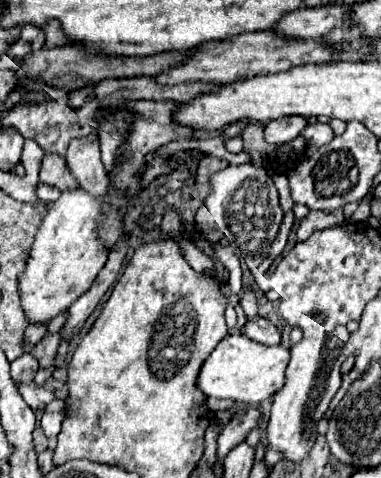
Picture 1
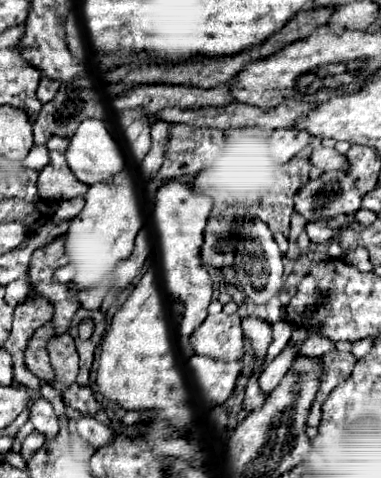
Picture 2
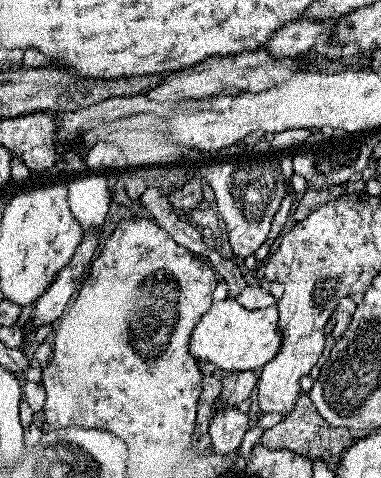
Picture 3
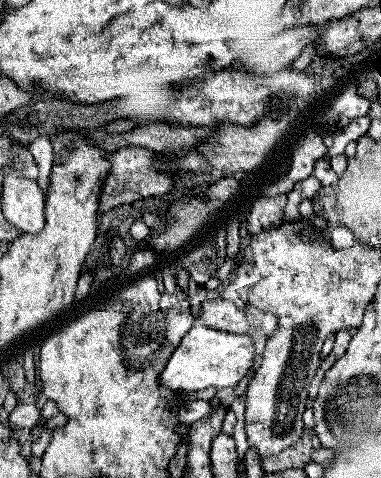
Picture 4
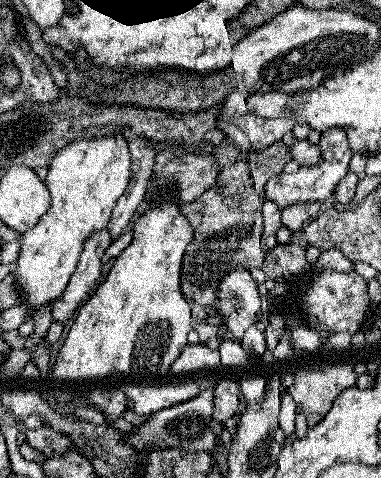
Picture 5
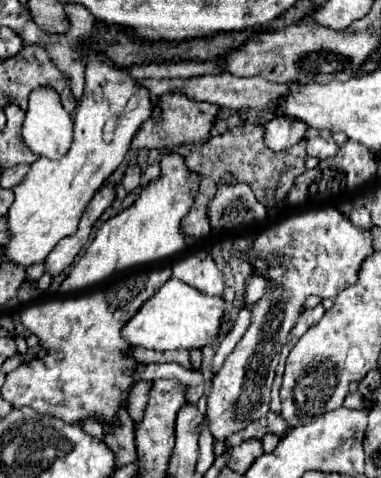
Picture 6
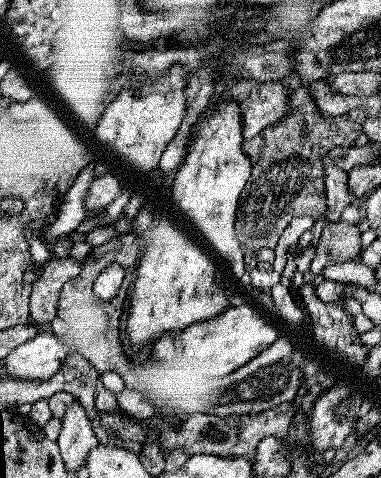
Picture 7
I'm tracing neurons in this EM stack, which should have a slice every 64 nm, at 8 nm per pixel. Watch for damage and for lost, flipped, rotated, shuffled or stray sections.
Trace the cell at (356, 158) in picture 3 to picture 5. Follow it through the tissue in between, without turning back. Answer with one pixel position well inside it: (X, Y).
(310, 184)

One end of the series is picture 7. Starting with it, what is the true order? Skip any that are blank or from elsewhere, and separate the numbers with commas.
7, 5, 2, 6, 4, 1, 3

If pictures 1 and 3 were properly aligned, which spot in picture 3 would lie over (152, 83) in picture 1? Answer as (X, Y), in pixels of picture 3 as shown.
(159, 97)

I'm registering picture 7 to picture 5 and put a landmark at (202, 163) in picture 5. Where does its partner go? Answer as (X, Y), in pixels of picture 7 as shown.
(258, 99)

